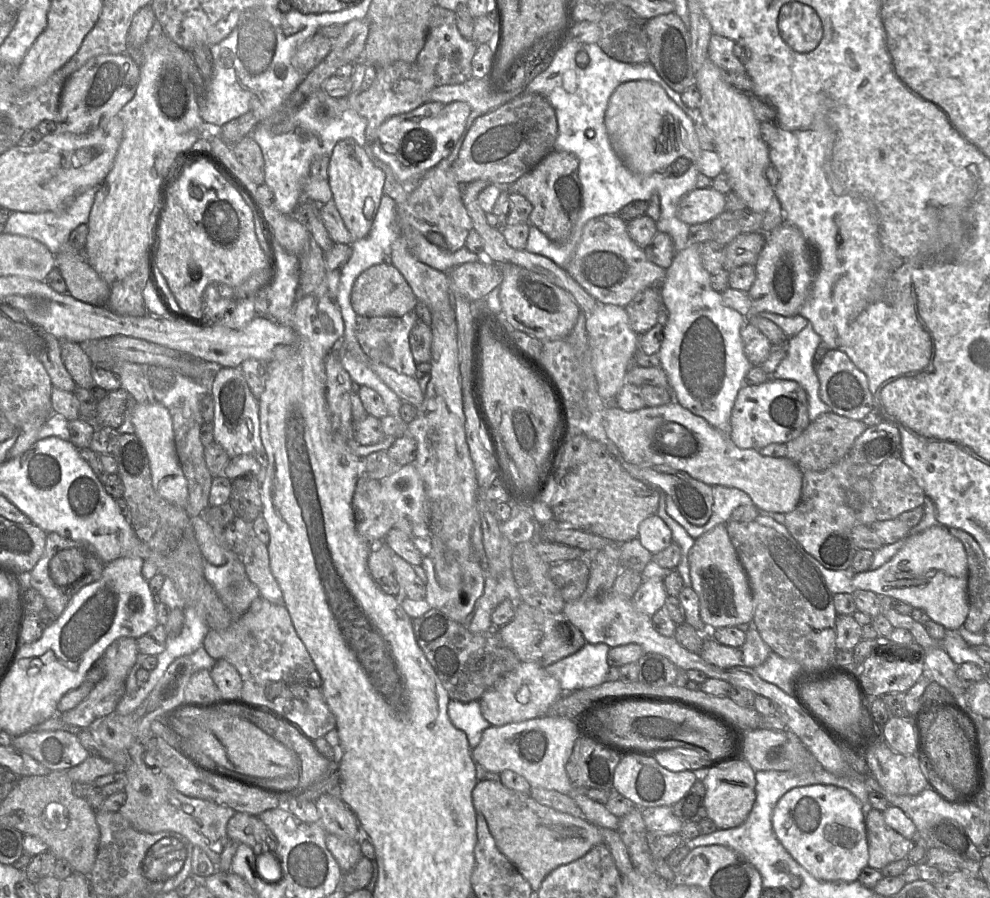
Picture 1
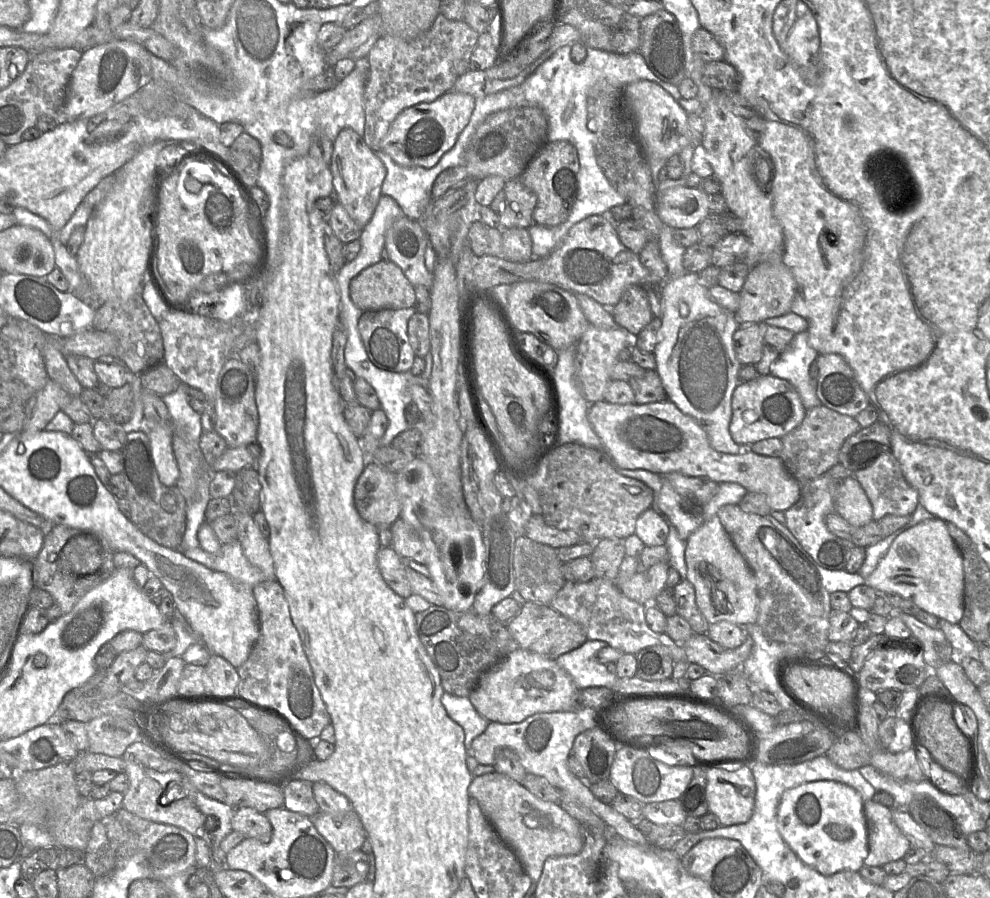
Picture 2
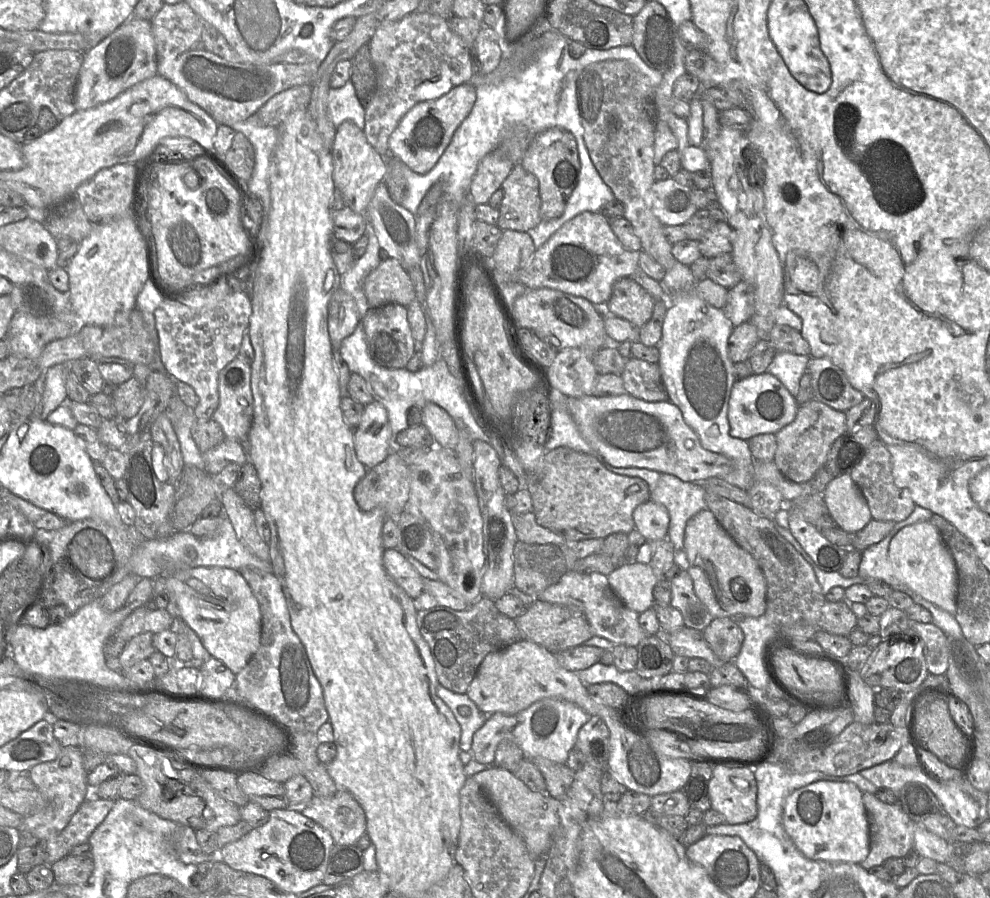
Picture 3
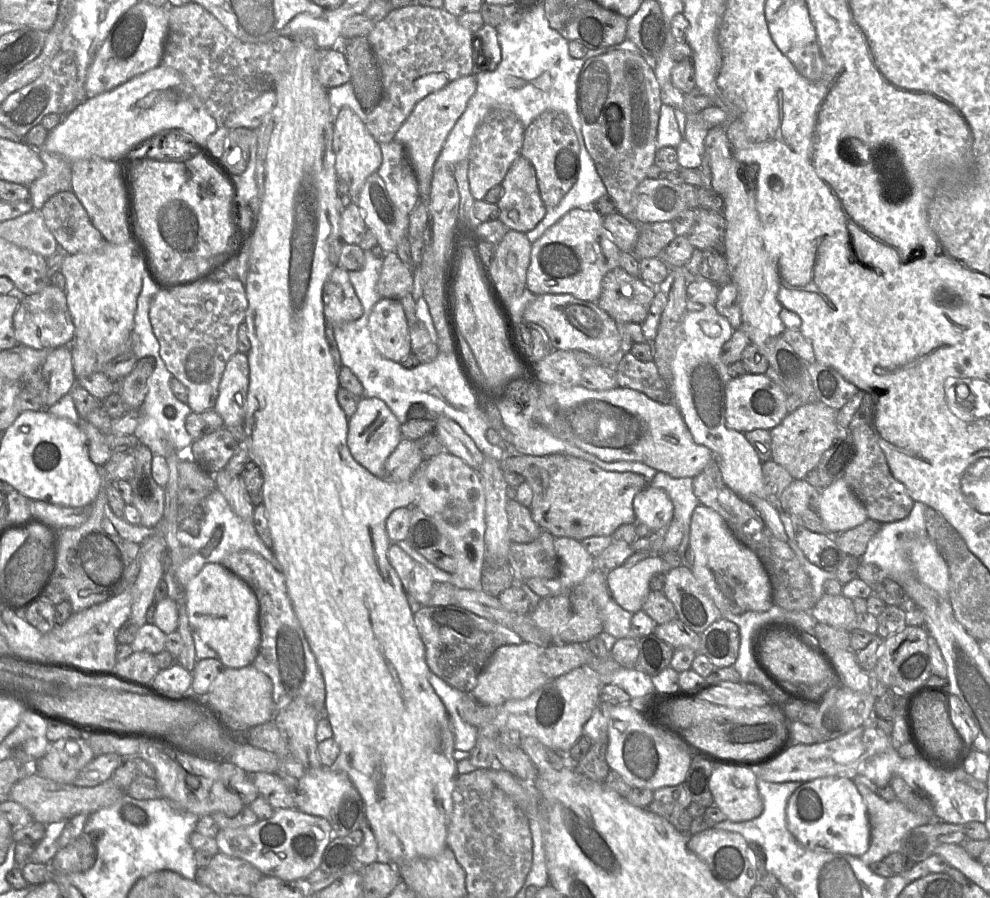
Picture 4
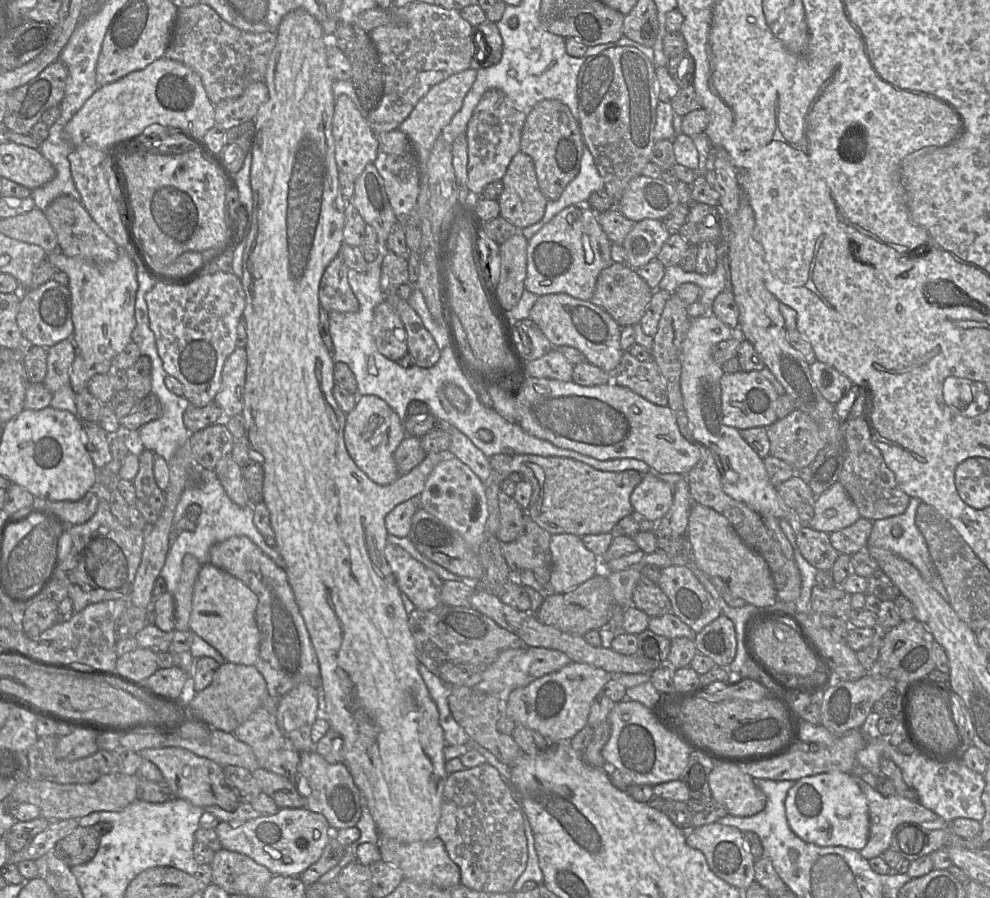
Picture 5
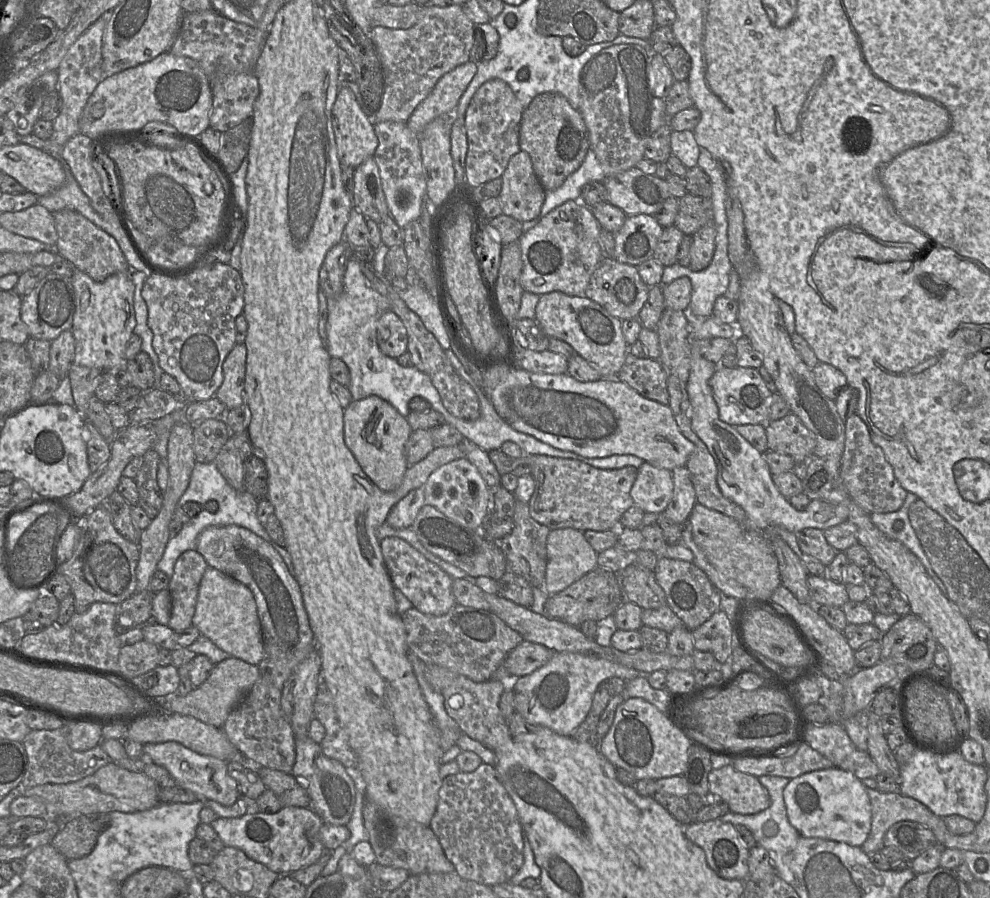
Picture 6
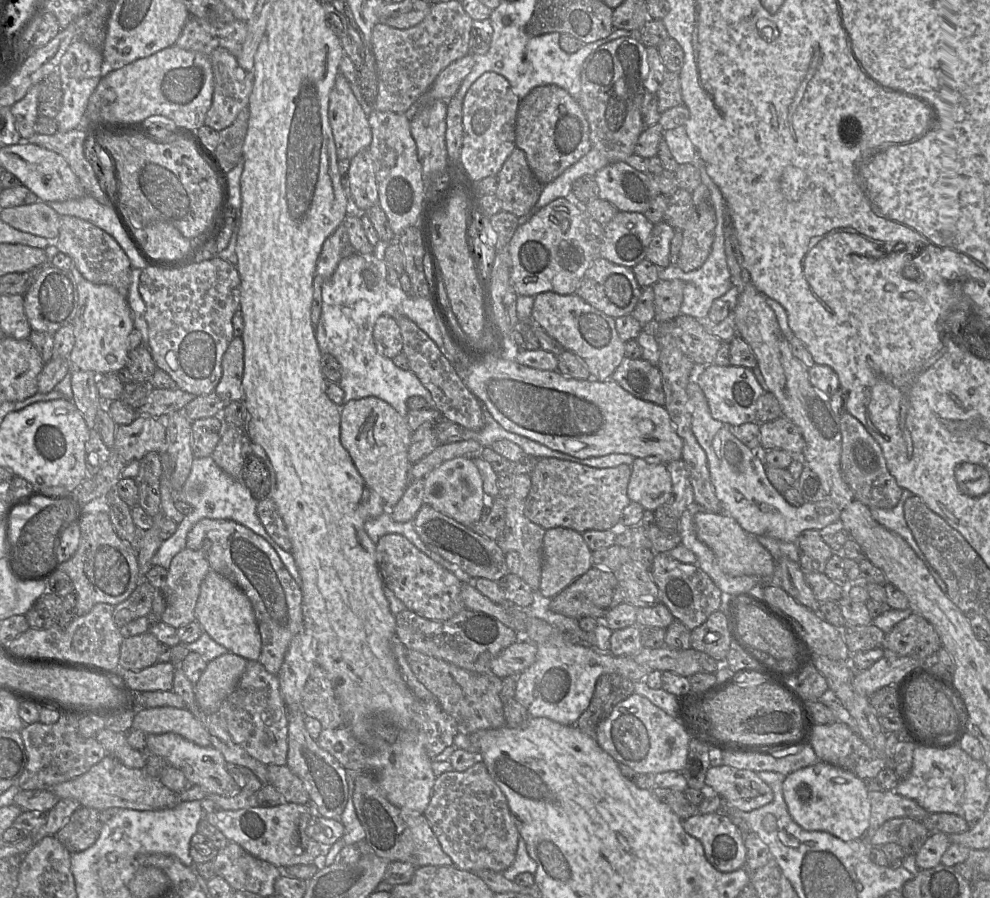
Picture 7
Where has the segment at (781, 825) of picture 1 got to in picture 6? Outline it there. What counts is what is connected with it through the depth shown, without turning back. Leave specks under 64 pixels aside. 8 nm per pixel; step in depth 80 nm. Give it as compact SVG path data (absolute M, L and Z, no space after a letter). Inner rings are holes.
M832 767L790 779L783 791L790 824L804 837L844 842L861 847L871 829L871 802L860 779L849 771Z

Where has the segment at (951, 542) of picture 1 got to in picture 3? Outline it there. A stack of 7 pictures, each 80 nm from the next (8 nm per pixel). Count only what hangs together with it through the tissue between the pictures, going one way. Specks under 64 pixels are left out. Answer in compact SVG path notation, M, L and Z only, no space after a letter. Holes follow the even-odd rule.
M930 521L917 522L902 528L890 542L888 559L893 575L901 585L955 616L957 609L955 561L944 545L937 528Z

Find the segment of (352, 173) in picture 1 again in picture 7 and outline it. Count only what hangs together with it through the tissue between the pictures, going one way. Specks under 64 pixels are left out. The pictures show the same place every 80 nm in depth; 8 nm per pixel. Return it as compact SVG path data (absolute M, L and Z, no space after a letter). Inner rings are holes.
M341 73L330 91L328 117L338 160L351 160L358 152L369 148L372 133L367 115Z

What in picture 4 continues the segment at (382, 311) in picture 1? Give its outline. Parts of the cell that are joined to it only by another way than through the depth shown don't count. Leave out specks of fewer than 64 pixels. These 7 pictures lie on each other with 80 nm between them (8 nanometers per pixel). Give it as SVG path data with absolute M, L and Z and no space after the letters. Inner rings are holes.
M387 252L377 282L382 298L399 299L413 290L413 276L395 252Z

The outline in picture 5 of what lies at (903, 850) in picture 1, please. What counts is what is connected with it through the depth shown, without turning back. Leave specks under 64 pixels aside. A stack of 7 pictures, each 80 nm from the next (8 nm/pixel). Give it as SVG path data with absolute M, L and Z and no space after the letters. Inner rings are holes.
M854 776L854 779L864 795L866 796L869 808L870 830L866 846L859 852L867 860L880 856L885 850L890 848L892 833L897 826L903 823L917 823L930 828L944 829L949 827L940 816L927 809L920 803L910 801L897 794L884 797L876 789L873 789L860 777Z

